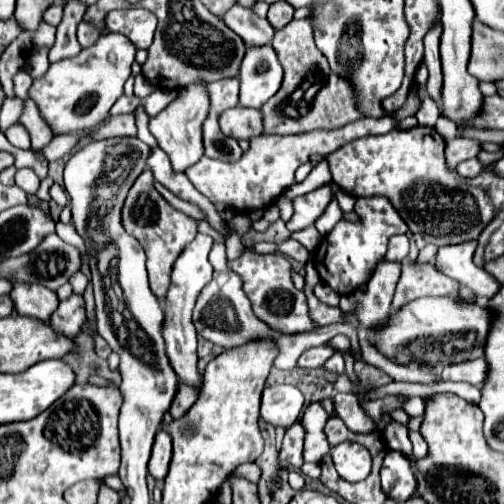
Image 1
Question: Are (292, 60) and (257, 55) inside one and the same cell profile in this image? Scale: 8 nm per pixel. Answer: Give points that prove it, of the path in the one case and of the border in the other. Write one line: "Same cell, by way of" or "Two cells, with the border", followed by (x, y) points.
Two cells, with the border (260, 109), (281, 89), (282, 81), (284, 78), (283, 65), (279, 62), (278, 54), (276, 53), (276, 50), (273, 48), (273, 45), (271, 43)

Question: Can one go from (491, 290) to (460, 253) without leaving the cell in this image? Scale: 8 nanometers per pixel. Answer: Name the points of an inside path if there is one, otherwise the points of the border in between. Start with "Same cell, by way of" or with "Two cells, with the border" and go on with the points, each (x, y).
Same cell, by way of (467, 277)

